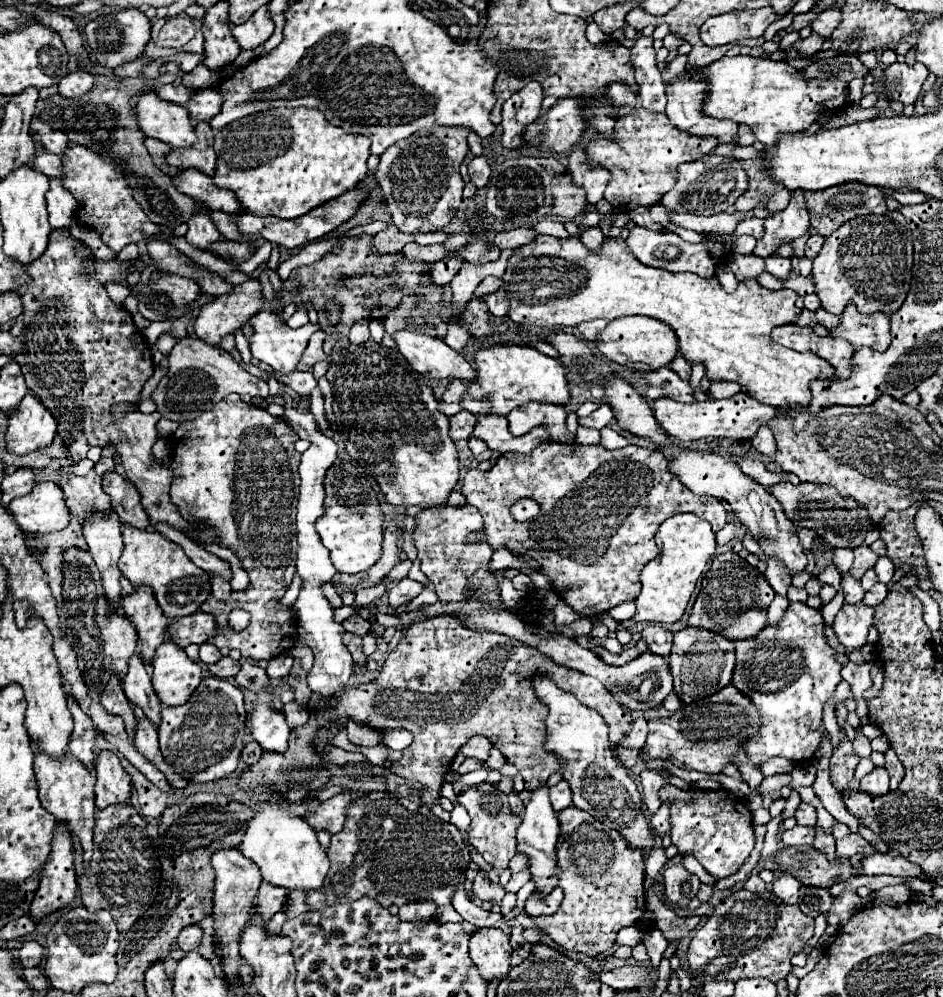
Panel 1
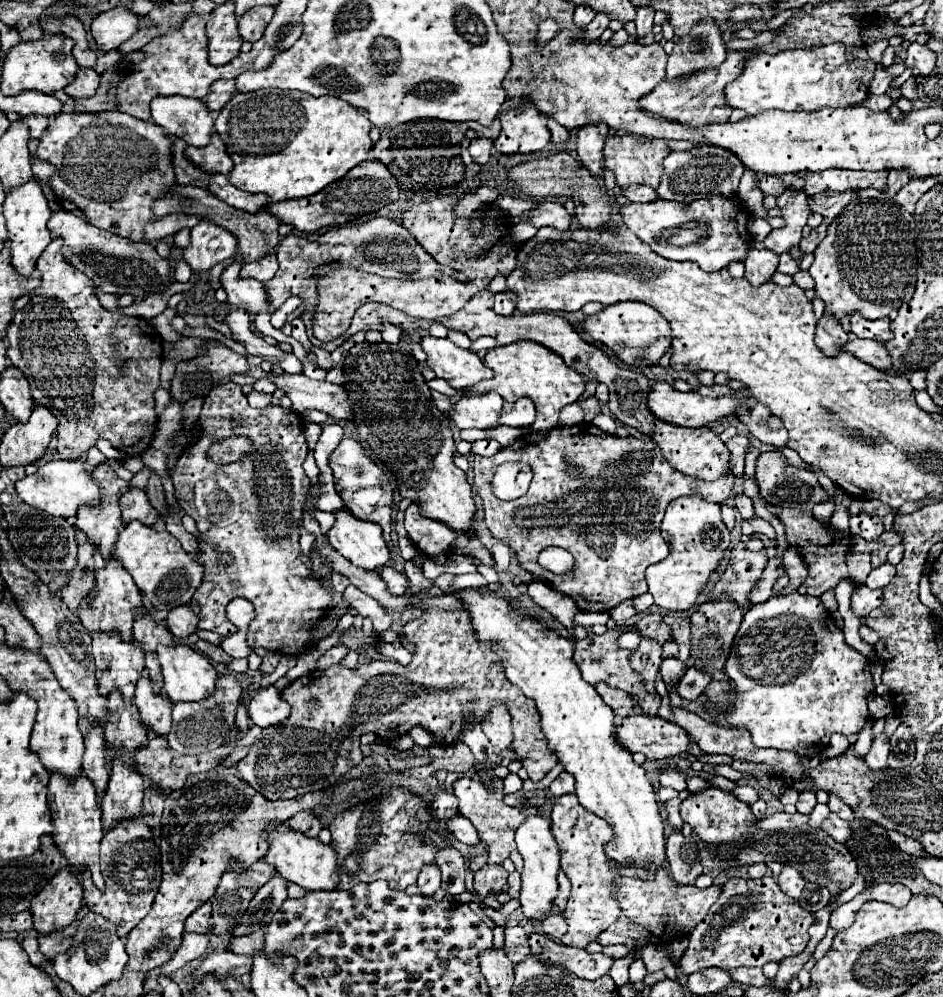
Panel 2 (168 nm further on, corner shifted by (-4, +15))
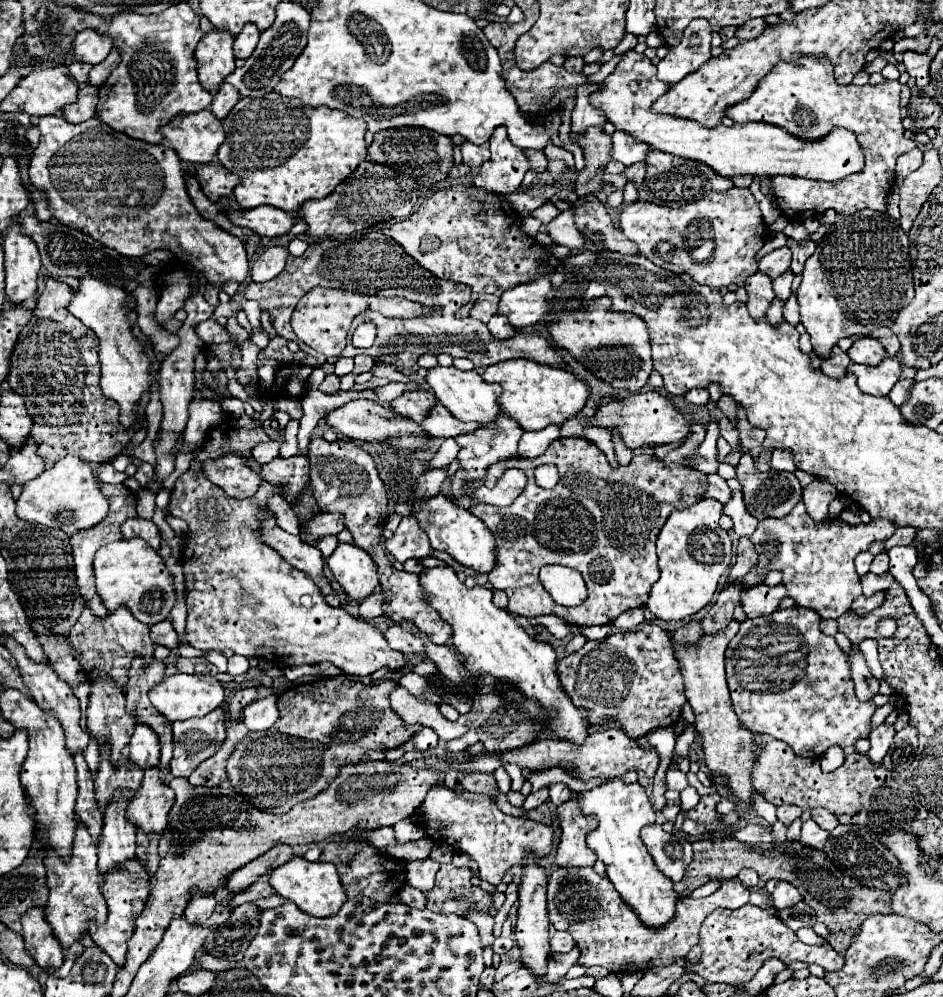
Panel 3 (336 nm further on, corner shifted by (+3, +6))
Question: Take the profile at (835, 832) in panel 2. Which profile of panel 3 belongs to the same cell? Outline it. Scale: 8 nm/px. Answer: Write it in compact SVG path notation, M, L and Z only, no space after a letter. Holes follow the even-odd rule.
M812 818L802 824L802 838L800 838L800 842L808 844L812 848L822 850L824 844L828 842L828 838L830 838L830 832L824 830L824 828L820 828Z

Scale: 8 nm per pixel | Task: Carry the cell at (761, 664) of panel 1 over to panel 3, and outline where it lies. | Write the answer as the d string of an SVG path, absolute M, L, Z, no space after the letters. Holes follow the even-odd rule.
M792 606L776 610L768 616L744 620L726 650L726 680L740 724L752 732L766 732L786 742L796 756L804 758L818 758L834 744L840 748L854 746L858 738L870 734L868 726L876 710L872 700L860 702L856 698L844 652L832 636L820 632L818 624L820 616L810 608Z

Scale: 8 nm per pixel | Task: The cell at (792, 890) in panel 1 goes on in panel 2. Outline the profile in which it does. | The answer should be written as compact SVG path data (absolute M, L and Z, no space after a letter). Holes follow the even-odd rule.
M785 865L781 875L777 877L777 883L781 887L781 891L793 899L797 899L805 887L805 879L801 877L801 873L797 869L793 869L791 865Z

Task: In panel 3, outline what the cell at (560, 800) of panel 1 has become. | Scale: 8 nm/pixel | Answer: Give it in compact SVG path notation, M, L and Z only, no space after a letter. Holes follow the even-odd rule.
M552 784L550 786L550 802L560 806L564 802L568 802L568 798L572 798L572 792L566 784Z

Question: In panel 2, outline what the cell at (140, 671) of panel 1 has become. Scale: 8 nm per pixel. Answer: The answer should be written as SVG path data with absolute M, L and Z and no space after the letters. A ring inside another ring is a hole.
M141 677L137 681L137 691L135 691L133 703L139 709L141 725L145 729L155 731L159 735L167 735L169 733L173 703L167 697L155 695L153 689L151 689L151 681L147 677Z

